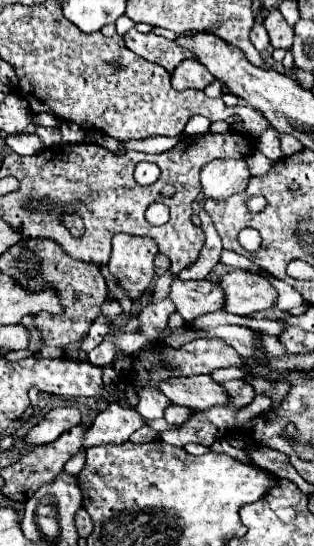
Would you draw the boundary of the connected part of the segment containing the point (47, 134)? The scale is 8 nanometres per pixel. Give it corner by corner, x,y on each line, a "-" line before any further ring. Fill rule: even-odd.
36,125
36,131
34,131
46,147
50,145
56,145
56,143
62,143
62,137
60,137
60,131
58,129
52,129
52,127
42,127
42,125

